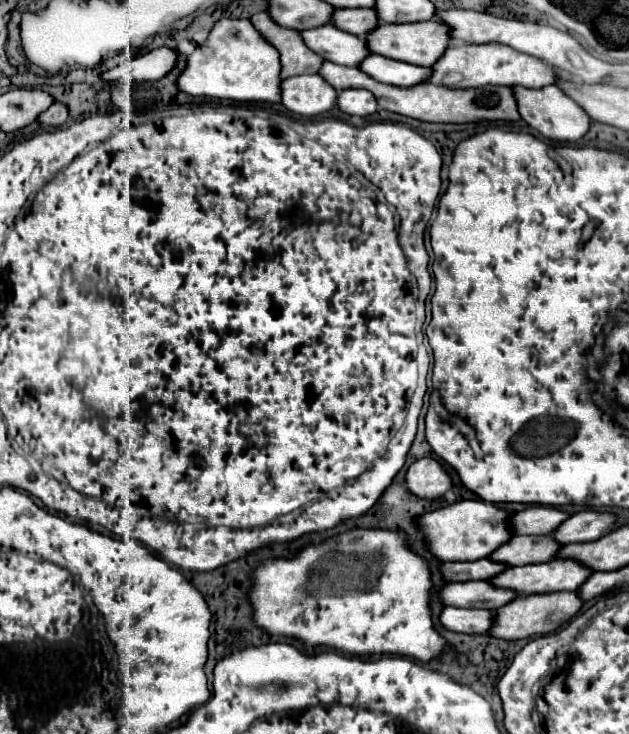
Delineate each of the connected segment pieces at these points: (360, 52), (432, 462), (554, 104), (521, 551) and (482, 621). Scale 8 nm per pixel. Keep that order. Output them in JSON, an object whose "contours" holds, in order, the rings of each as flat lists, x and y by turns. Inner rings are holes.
{"contours":[[[323,25,319,29,309,29,301,35,303,35,305,45,309,45,309,49,313,49,321,57,333,63,339,63,339,65,359,67,363,59,371,55,367,47,367,39,341,31,335,25]],[[433,457,417,459,407,469,405,481,407,481,407,487,411,489,411,493,415,493,417,497,423,497,423,499,437,499,453,487,451,477,439,465,439,461]],[[549,85,545,89,513,87,513,91,517,97,517,105,519,105,519,113,521,113,523,121,529,127,533,127,535,131,539,131,545,139,559,141,559,143,577,143,587,133,589,123,591,123,589,115,569,95,565,95,559,87,555,87,555,85]],[[515,535,509,545,501,545,497,553,493,553,493,561,509,561,513,565,529,565,529,563,545,563,551,561,561,549,561,543,555,537,523,537]],[[445,607,441,613,441,623,459,633,489,633,493,627,493,611]]]}

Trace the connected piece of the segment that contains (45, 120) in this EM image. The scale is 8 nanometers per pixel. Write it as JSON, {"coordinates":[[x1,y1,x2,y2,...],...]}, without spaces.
{"coordinates":[[55,101,47,111,43,111,39,115,39,121,43,125,51,125,51,127,61,127,67,119,69,119,69,109,67,109,67,105,63,105,59,101]]}

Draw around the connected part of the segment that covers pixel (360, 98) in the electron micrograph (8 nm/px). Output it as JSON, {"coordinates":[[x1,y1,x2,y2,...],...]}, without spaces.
{"coordinates":[[345,89,339,91,339,107,343,113,347,115,371,115,377,111,377,101,373,97,373,93,365,91,365,89]]}

